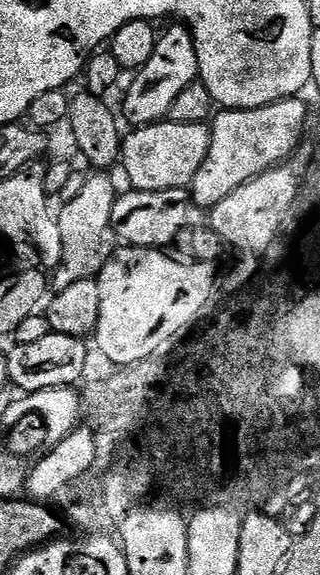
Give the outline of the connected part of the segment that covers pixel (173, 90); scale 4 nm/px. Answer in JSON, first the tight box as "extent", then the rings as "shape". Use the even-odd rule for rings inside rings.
{"extent":[122,23,199,127],"shape":[[[175,23],[172,24],[175,25],[172,27],[172,29],[162,30],[162,32],[159,33],[159,42],[157,43],[157,47],[153,47],[153,55],[151,58],[149,58],[149,63],[145,63],[145,67],[141,70],[138,70],[134,74],[135,82],[132,83],[131,86],[127,89],[127,98],[123,101],[123,113],[122,116],[125,118],[127,116],[128,126],[131,127],[142,127],[145,125],[153,125],[156,124],[164,118],[168,116],[171,112],[171,108],[173,107],[173,103],[177,103],[177,95],[181,95],[181,91],[185,91],[185,87],[189,87],[190,85],[196,84],[198,75],[199,75],[199,64],[197,63],[197,47],[195,46],[195,40],[193,39],[193,35],[191,34],[190,29],[187,28],[186,24],[183,23]]]}

